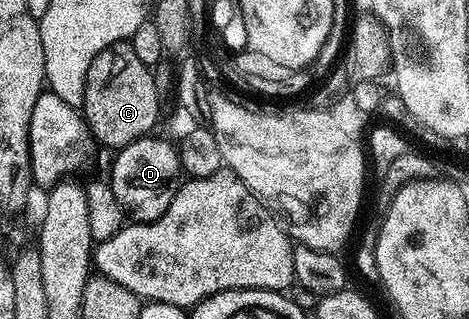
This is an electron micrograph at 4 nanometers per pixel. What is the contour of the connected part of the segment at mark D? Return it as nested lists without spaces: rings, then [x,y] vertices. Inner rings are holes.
[[[149,134],[130,142],[115,153],[110,183],[118,202],[133,221],[157,220],[182,183],[180,154],[175,143],[159,140],[156,134]]]

